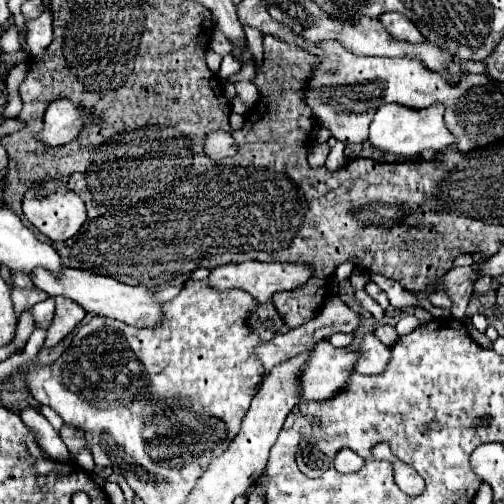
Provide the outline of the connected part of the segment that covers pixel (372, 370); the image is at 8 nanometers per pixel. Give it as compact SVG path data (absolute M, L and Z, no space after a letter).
M370 330L370 332L364 332L360 338L358 338L358 362L354 366L356 372L360 374L380 374L388 362L388 346L384 346L376 334Z

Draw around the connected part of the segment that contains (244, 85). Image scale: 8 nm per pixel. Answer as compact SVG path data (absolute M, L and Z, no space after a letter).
M236 82L236 90L238 90L238 98L250 108L258 102L260 98L260 92L258 88L252 84L252 82Z

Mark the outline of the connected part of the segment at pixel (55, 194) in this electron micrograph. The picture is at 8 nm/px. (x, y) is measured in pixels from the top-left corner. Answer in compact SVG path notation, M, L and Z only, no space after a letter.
M48 182L48 186L44 186L42 190L36 188L36 190L30 190L26 194L26 198L24 198L24 216L44 236L58 242L58 240L72 238L80 230L80 226L86 222L86 208L84 208L84 202L74 192L70 192L64 186L58 186L56 182Z

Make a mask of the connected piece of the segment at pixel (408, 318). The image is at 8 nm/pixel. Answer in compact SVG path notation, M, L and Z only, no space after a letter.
M402 314L402 318L398 320L396 328L398 328L398 334L402 336L402 334L412 332L412 330L414 330L418 324L420 324L420 322L418 322L418 318L416 318L414 314Z

